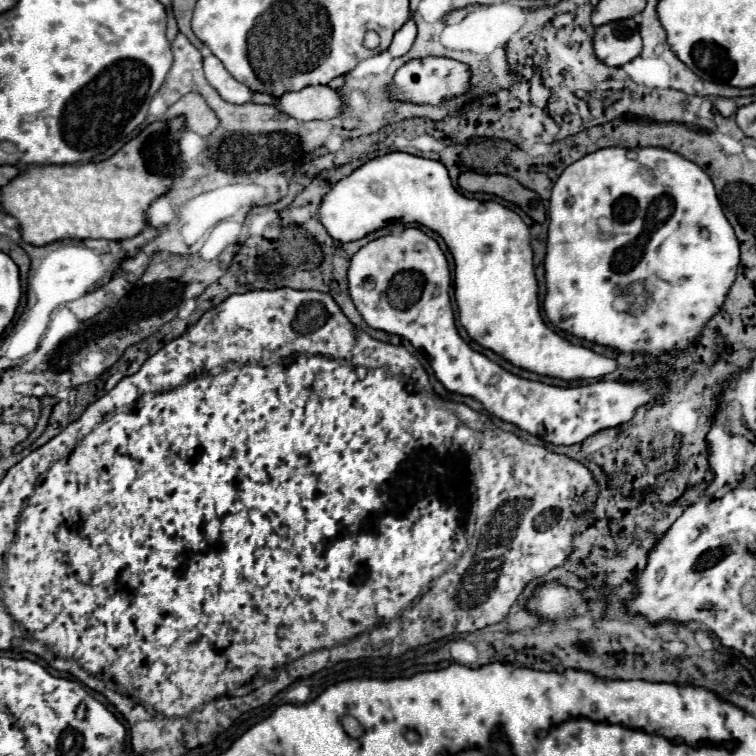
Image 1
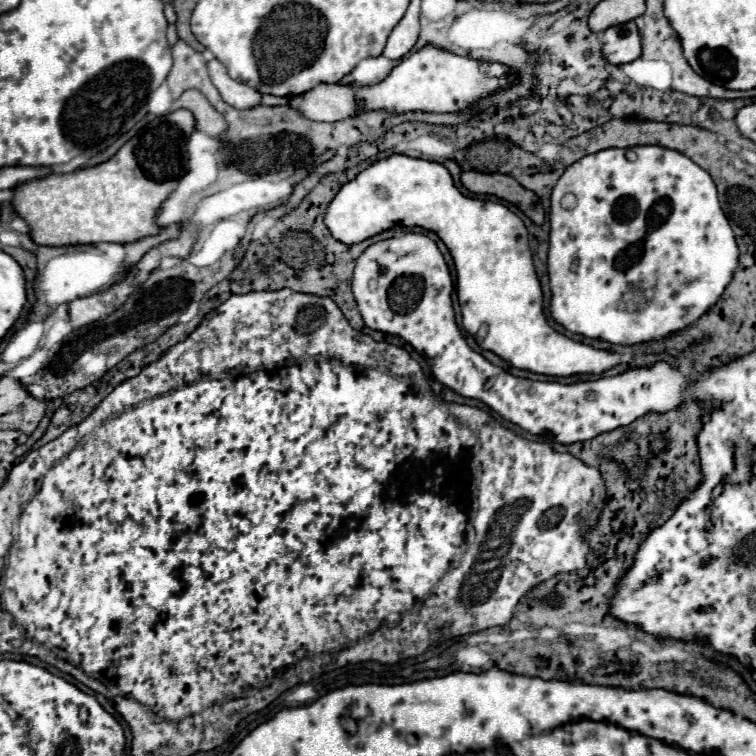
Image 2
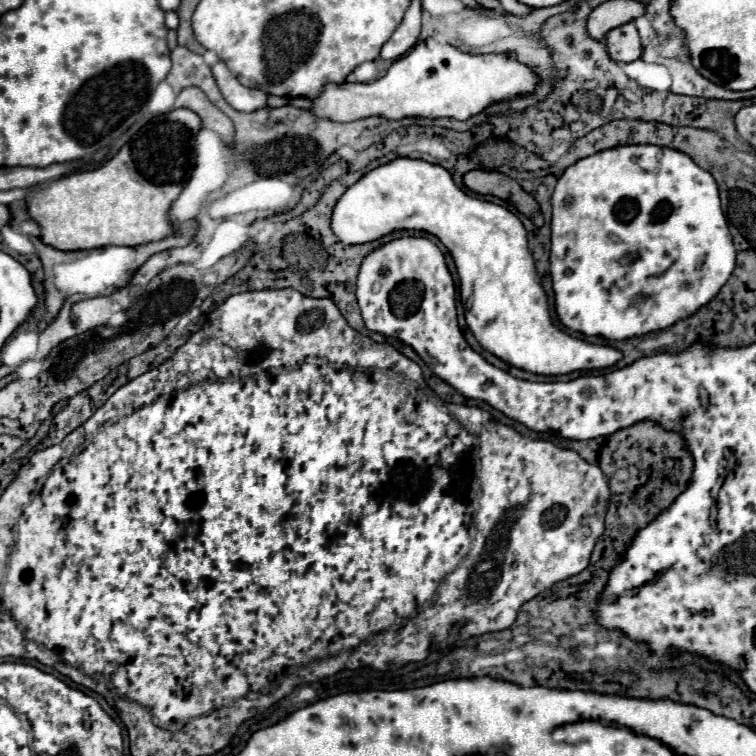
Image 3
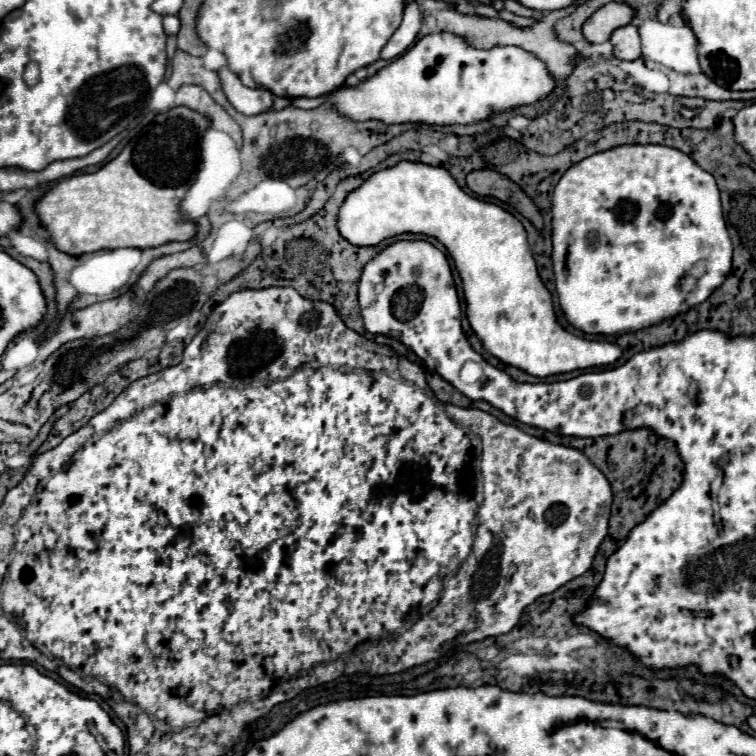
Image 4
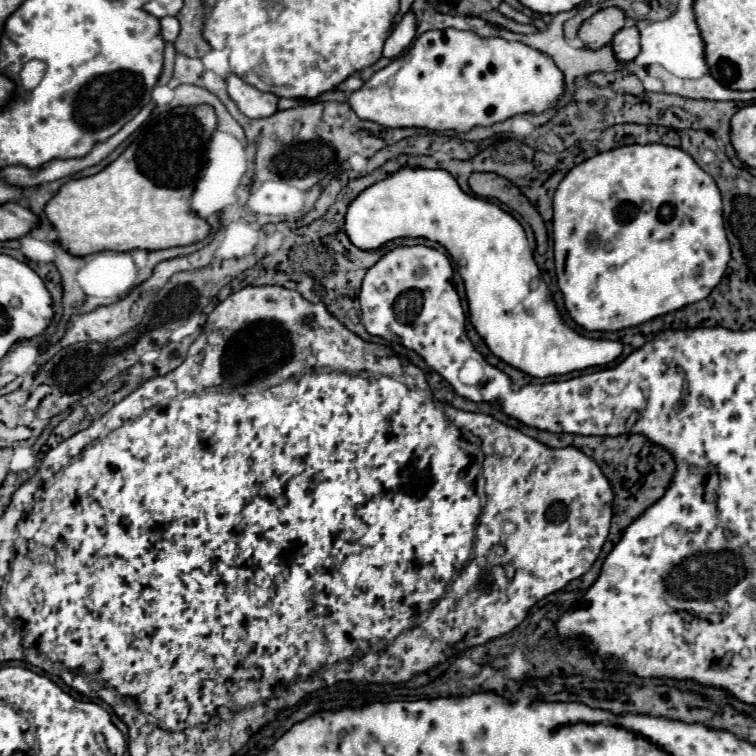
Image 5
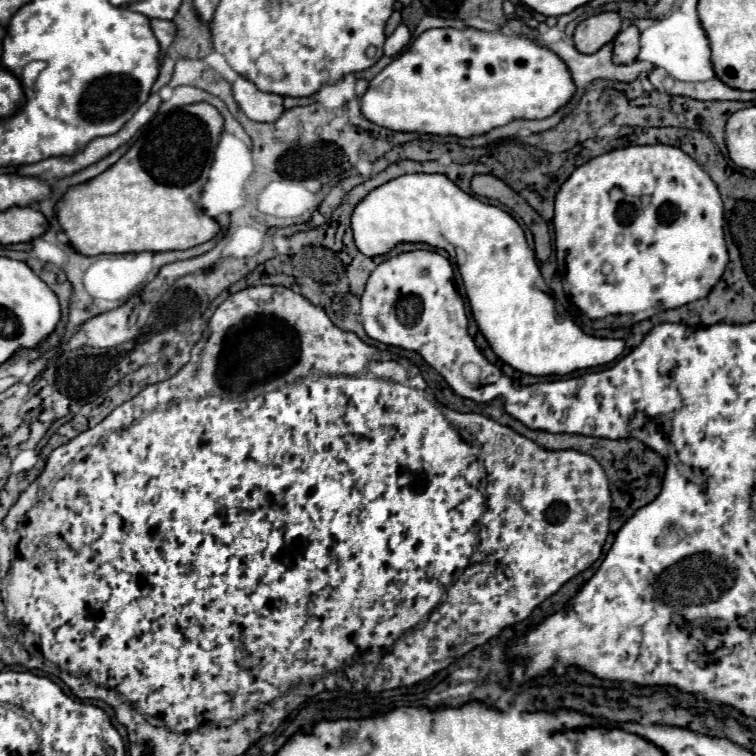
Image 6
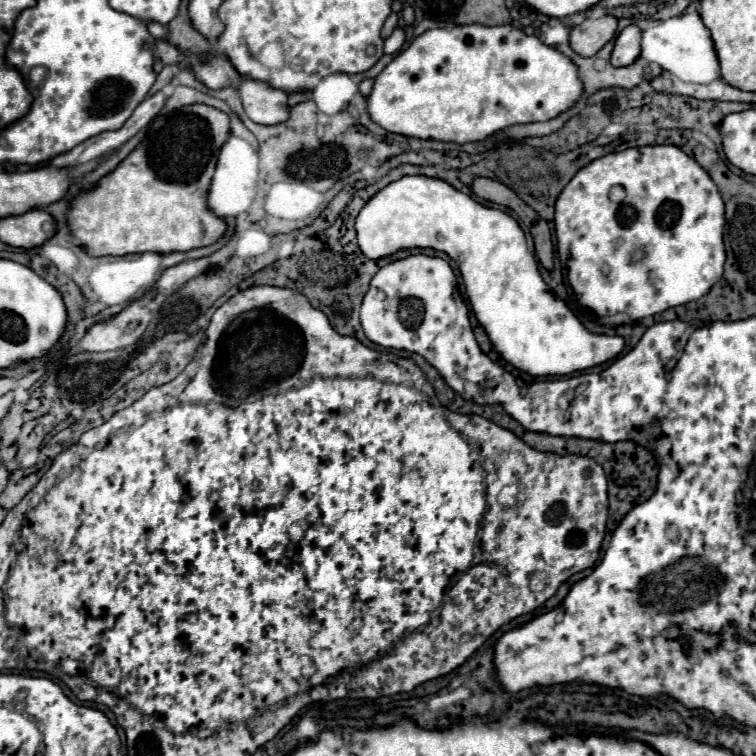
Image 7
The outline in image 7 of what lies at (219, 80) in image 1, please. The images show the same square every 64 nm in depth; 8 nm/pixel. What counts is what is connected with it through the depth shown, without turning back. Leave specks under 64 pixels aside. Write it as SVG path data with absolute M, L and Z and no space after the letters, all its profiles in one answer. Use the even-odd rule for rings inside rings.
M244 78L238 84L238 96L242 100L242 106L250 120L258 124L280 124L288 118L288 94L282 90L274 90L264 82L256 82L250 78Z

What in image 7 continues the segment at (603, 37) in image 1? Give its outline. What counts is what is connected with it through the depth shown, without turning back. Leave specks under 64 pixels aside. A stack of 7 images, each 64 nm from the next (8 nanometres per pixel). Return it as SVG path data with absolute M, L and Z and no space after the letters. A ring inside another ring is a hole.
M626 26L614 44L612 64L614 66L630 66L640 56L640 28Z

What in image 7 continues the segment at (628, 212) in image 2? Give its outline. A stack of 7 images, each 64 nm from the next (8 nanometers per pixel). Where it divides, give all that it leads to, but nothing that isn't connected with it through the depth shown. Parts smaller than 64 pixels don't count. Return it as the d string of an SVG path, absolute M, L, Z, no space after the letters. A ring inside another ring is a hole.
M642 146L612 152L580 168L560 192L554 218L558 258L580 306L590 308L598 316L624 312L630 320L642 320L702 298L716 280L720 280L726 262L722 240L724 215L724 201L716 184L706 170L678 146ZM614 186L624 190L620 202L610 198ZM636 250L644 252L644 258L638 262L632 260Z

